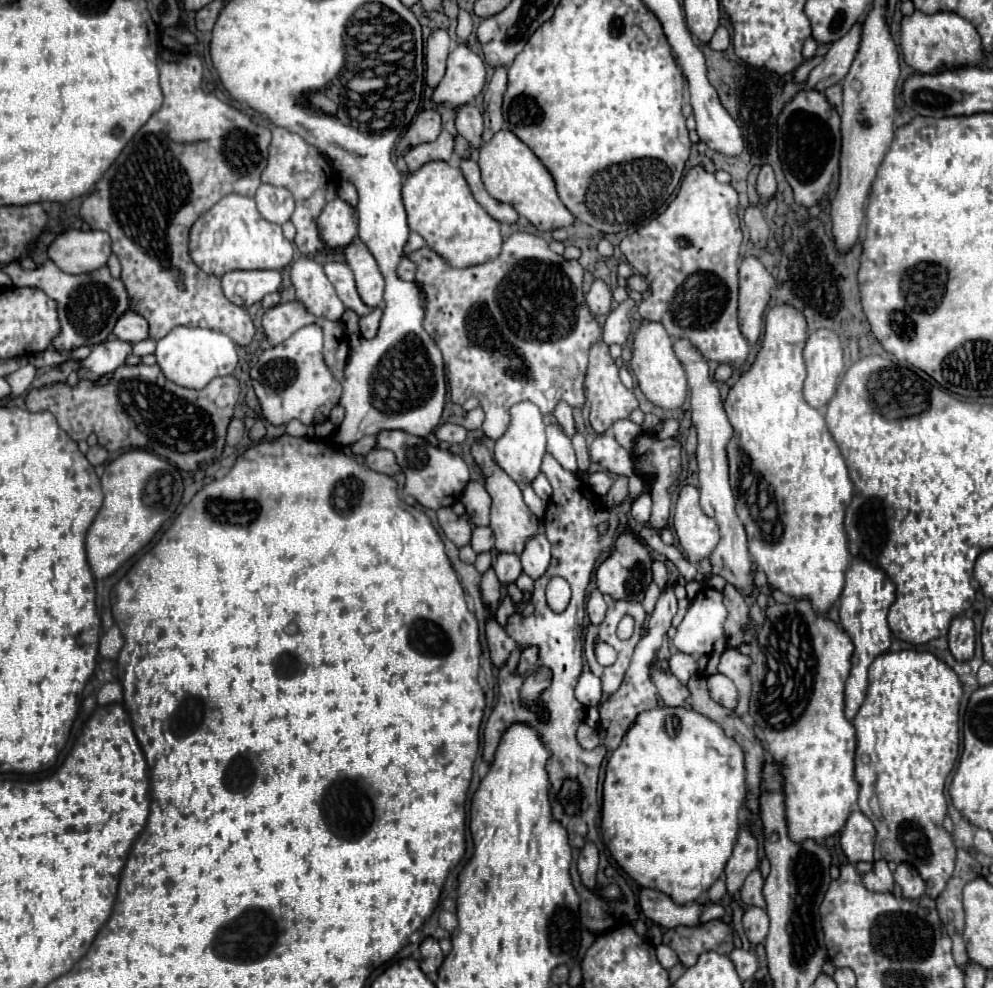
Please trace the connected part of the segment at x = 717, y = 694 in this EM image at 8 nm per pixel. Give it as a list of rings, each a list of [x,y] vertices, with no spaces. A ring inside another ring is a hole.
[[[714,673],[708,677],[708,689],[710,689],[710,697],[714,697],[714,701],[718,701],[720,705],[726,705],[726,709],[734,709],[736,701],[738,701],[738,689],[734,685],[732,679],[728,679],[722,673]]]

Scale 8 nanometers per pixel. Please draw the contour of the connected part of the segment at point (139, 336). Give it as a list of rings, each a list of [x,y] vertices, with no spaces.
[[[128,311],[118,319],[118,325],[114,327],[114,335],[118,339],[134,345],[138,341],[150,339],[150,327],[148,327],[148,321],[142,315],[138,315],[134,311]]]

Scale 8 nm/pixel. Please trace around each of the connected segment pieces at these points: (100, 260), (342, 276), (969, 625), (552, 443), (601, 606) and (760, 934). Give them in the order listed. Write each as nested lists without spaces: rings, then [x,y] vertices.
[[[68,229],[48,245],[48,257],[56,267],[72,275],[102,267],[110,253],[110,235],[104,231]]]
[[[336,261],[326,263],[324,271],[326,271],[326,277],[332,281],[332,285],[336,287],[336,293],[342,299],[346,309],[356,311],[358,315],[366,315],[372,311],[372,307],[368,307],[360,299],[360,295],[356,291],[356,283],[354,283],[354,273],[346,263],[336,263]]]
[[[956,617],[950,625],[948,633],[950,651],[956,657],[956,661],[968,661],[974,657],[974,643],[976,643],[976,631],[974,623],[968,617]]]
[[[558,425],[546,427],[548,437],[548,453],[570,473],[576,473],[576,453],[572,447],[572,441],[558,429]]]
[[[594,591],[586,603],[586,613],[588,613],[588,619],[592,625],[600,625],[604,621],[604,615],[606,615],[606,601],[602,597],[600,591]]]
[[[748,907],[744,913],[744,929],[752,945],[762,943],[768,933],[768,913],[760,907]]]

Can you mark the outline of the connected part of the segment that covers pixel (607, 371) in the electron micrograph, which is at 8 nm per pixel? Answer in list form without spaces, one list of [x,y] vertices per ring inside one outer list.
[[[598,341],[590,349],[590,363],[588,363],[588,373],[586,373],[586,387],[588,387],[588,401],[590,401],[590,425],[592,429],[602,435],[606,433],[616,421],[628,419],[634,409],[638,409],[638,401],[634,393],[630,393],[618,375],[618,367],[614,359],[608,353],[608,345],[604,341]]]

